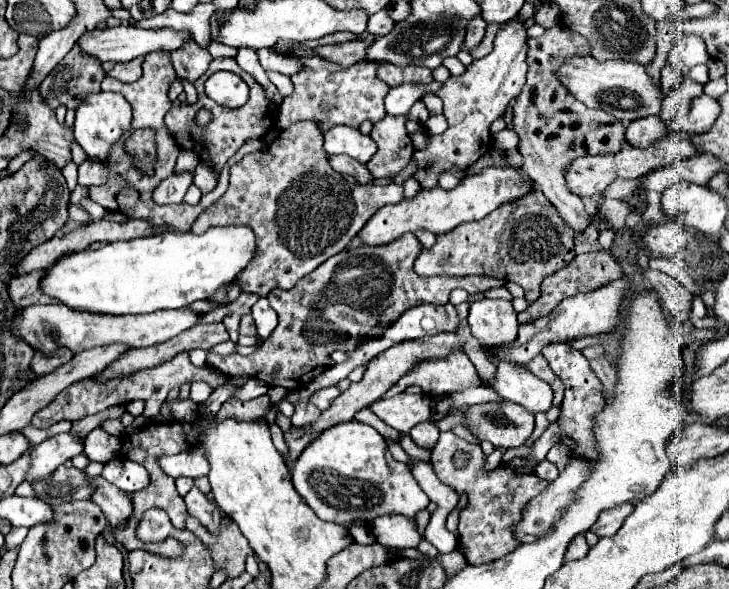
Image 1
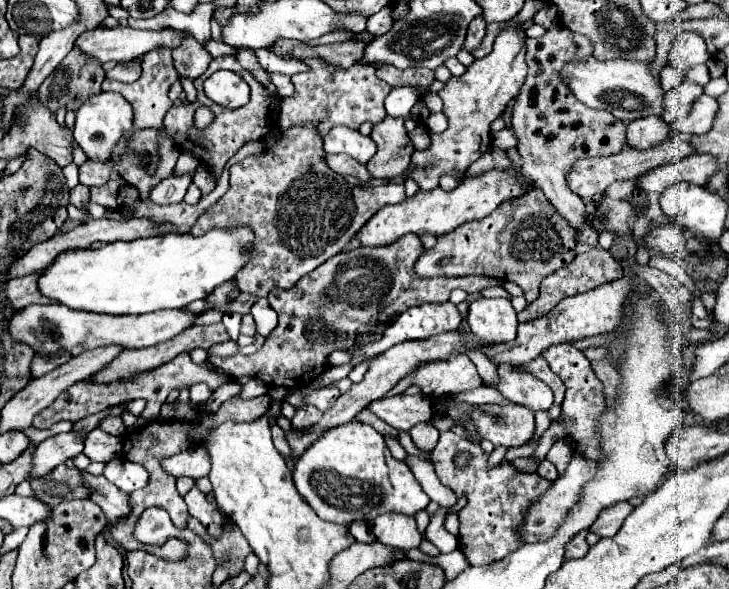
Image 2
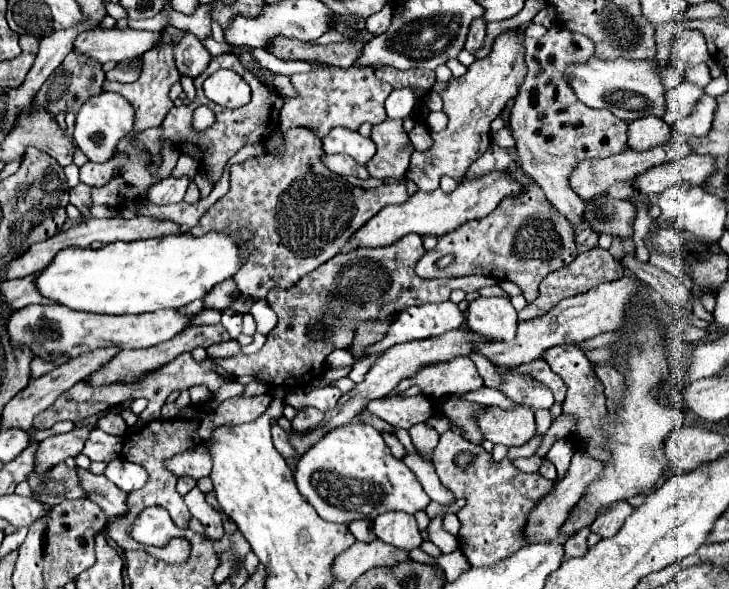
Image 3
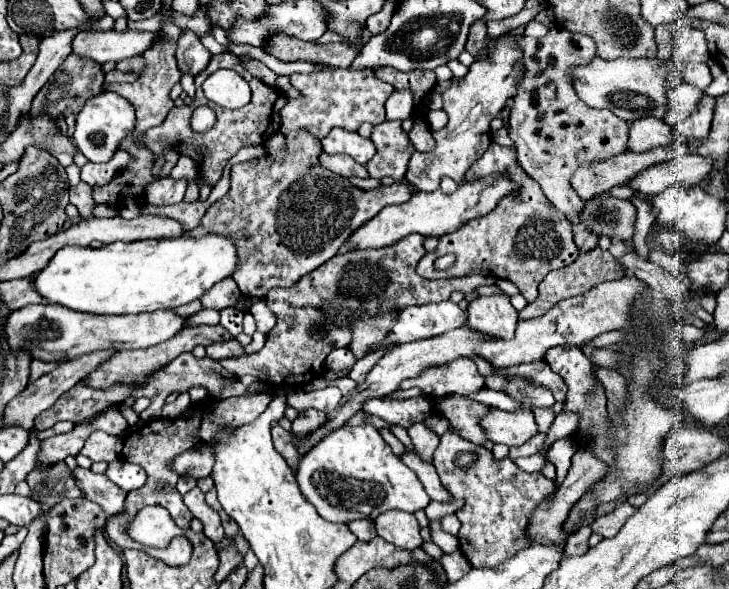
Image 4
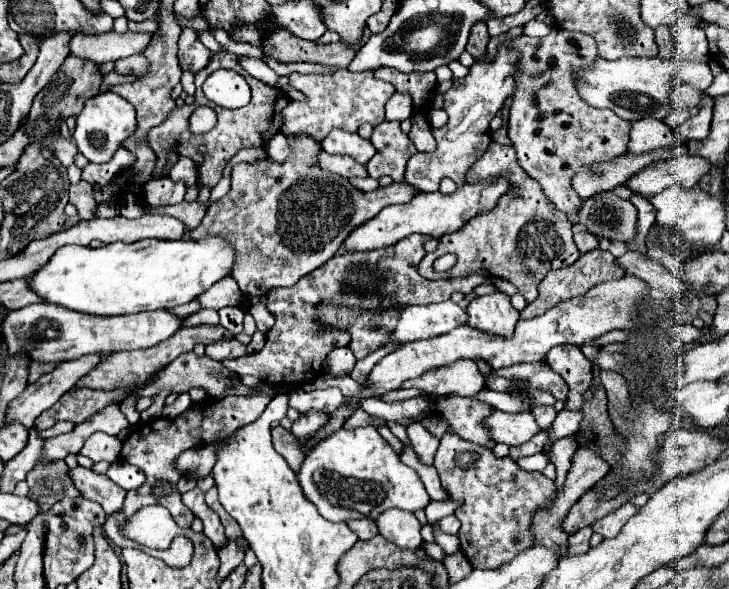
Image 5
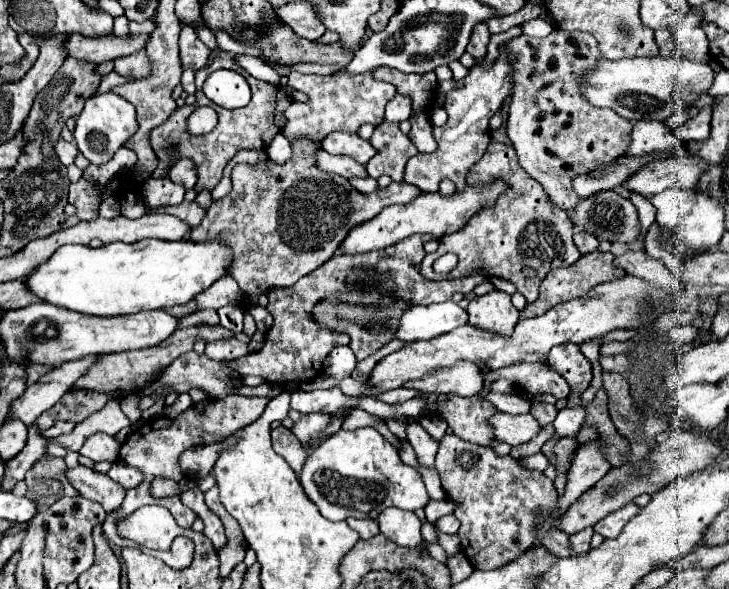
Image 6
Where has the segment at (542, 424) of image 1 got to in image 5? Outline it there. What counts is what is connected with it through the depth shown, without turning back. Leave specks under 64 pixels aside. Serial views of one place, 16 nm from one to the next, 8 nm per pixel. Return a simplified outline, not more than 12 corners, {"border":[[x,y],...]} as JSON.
{"border":[[534,406],[531,412],[540,430],[552,425],[557,413],[553,406]]}

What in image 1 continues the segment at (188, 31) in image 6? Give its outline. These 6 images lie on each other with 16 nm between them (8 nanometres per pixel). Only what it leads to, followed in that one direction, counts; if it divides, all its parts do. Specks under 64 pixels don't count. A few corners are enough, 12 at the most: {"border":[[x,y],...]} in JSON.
{"border":[[190,40],[170,62],[180,80],[196,82],[212,56]]}

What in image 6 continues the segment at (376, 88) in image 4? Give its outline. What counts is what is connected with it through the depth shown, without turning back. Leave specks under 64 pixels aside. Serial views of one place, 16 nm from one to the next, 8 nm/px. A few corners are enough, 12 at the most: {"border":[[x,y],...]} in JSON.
{"border":[[372,72],[290,74],[308,96],[282,134],[316,142],[384,122],[396,94]]}

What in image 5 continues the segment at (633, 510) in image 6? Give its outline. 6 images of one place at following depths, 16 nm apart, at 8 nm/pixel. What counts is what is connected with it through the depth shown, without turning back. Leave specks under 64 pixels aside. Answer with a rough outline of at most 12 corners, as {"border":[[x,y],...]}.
{"border":[[630,502],[596,520],[592,530],[614,538],[638,508]]}

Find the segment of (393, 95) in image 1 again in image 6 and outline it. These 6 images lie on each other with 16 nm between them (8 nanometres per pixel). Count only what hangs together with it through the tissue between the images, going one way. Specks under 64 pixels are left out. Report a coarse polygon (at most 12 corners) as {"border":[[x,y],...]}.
{"border":[[398,94],[386,104],[386,122],[404,122],[412,100]]}

